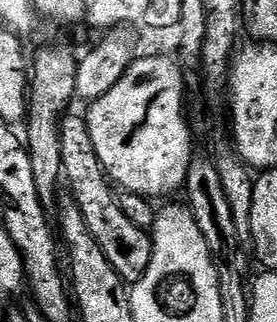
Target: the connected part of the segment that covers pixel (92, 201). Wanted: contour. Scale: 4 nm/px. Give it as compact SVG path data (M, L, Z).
M64 115L59 130L61 138L61 162L65 184L71 187L74 203L79 205L81 214L89 218L91 233L97 238L101 250L105 250L105 258L109 258L109 266L117 270L123 283L134 286L149 270L149 262L153 258L153 246L148 229L137 226L125 214L120 197L115 197L116 189L107 179L107 172L101 166L97 154L93 150L93 138L89 138L89 126L82 115Z

